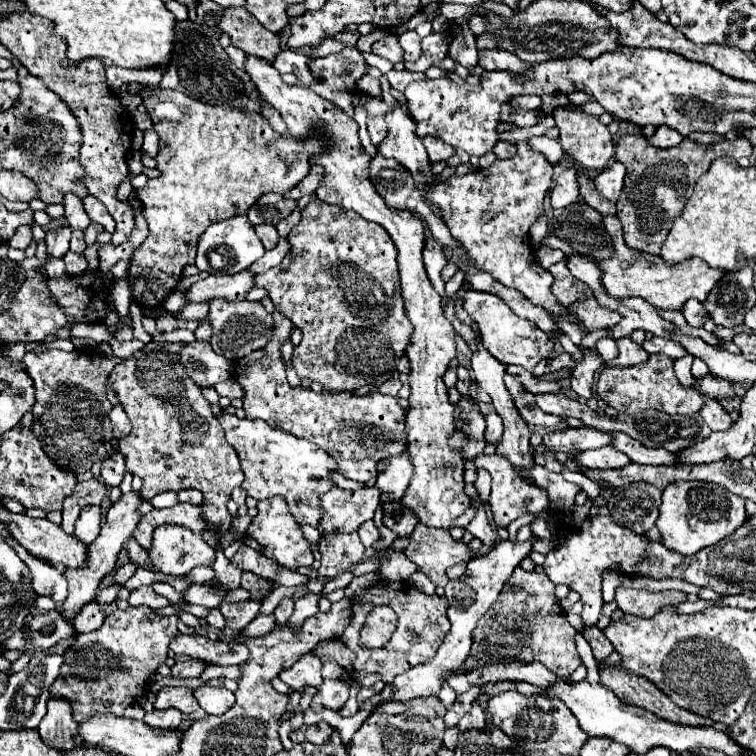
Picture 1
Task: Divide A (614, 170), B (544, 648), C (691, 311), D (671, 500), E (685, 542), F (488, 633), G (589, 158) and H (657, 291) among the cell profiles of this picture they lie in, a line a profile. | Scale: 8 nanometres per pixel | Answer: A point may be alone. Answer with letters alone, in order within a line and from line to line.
A
B F
C
D E
G
H

